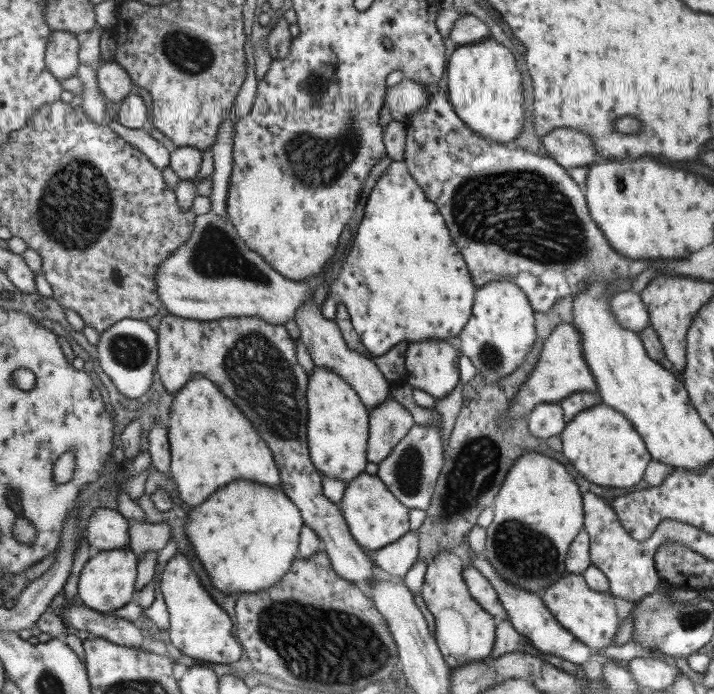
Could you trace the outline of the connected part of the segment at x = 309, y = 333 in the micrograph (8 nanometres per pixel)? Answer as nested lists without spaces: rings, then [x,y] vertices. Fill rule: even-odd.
[[[310,298],[302,308],[299,308],[295,322],[301,330],[299,340],[305,345],[315,366],[333,368],[335,373],[341,375],[347,383],[353,386],[369,410],[379,407],[388,399],[391,386],[383,372],[373,360],[350,348],[340,326],[324,313],[322,307],[317,307],[315,300]]]

